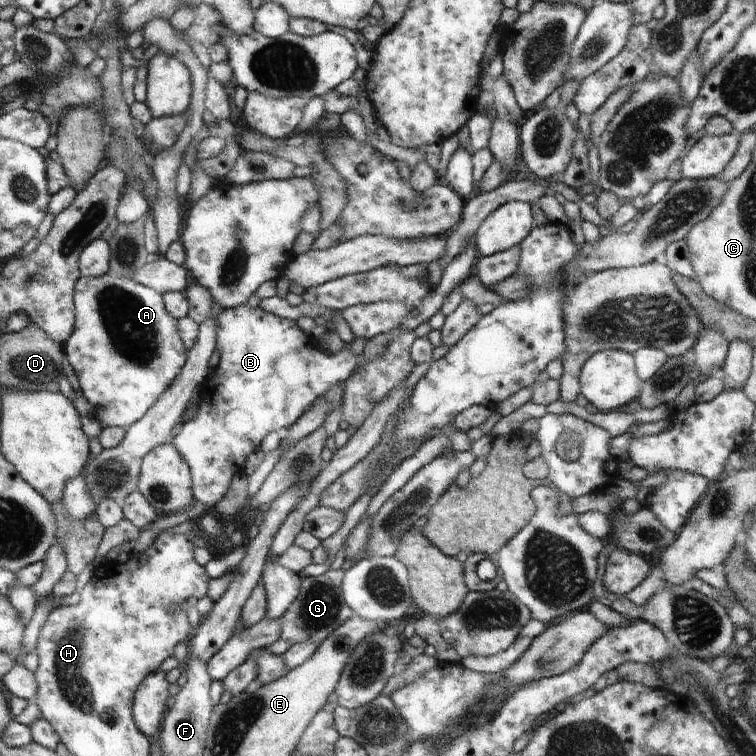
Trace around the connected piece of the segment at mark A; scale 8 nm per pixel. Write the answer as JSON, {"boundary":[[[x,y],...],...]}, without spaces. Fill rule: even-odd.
{"boundary":[[[119,275],[117,277],[110,276],[83,276],[77,284],[77,331],[70,337],[66,343],[67,352],[69,353],[70,363],[73,365],[79,382],[81,384],[80,391],[87,397],[89,402],[96,409],[96,419],[105,427],[122,427],[129,429],[139,420],[142,420],[152,407],[162,398],[162,395],[174,384],[174,381],[180,376],[183,368],[189,359],[189,348],[186,346],[184,338],[182,338],[181,321],[170,312],[165,303],[165,295],[158,289],[150,288],[145,284],[139,283],[137,280],[129,279]]]}

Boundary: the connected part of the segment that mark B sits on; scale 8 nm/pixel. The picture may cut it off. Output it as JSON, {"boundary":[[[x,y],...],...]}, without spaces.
{"boundary":[[[262,306],[223,309],[216,318],[216,330],[216,350],[220,352],[220,361],[198,386],[198,412],[172,440],[190,462],[194,500],[208,506],[206,511],[212,511],[226,496],[232,478],[243,470],[246,456],[260,446],[260,440],[272,430],[283,435],[321,396],[326,396],[330,388],[344,383],[360,362],[360,357],[350,350],[349,345],[326,356],[314,346],[314,340],[296,326],[296,322],[276,316]]]}

